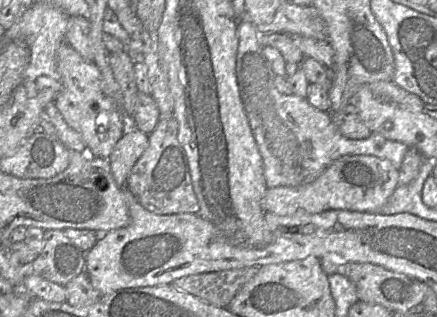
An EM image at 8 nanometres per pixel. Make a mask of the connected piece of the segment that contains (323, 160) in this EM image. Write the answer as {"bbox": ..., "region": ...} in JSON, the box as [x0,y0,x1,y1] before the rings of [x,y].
{"bbox":[236,19,409,188],"region":[[[247,19],[238,21],[238,50],[236,57],[236,78],[240,97],[252,130],[259,154],[262,159],[267,188],[280,186],[297,187],[314,181],[333,161],[345,155],[372,155],[389,160],[396,169],[400,169],[409,146],[371,133],[365,139],[344,137],[332,123],[329,112],[312,106],[308,99],[297,95],[283,95],[274,85],[275,73],[265,58],[259,44],[257,28]]]}

